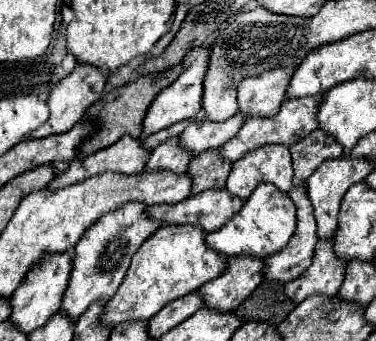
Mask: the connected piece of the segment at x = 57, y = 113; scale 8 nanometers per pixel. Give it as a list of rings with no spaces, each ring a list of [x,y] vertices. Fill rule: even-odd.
[[[77,64],[75,70],[51,90],[51,96],[49,96],[51,116],[45,124],[41,124],[37,130],[33,130],[29,134],[29,138],[45,138],[45,136],[53,136],[53,134],[61,134],[61,132],[71,130],[85,116],[87,108],[101,98],[105,82],[107,82],[107,74],[101,72],[101,68],[95,68],[91,64]]]

